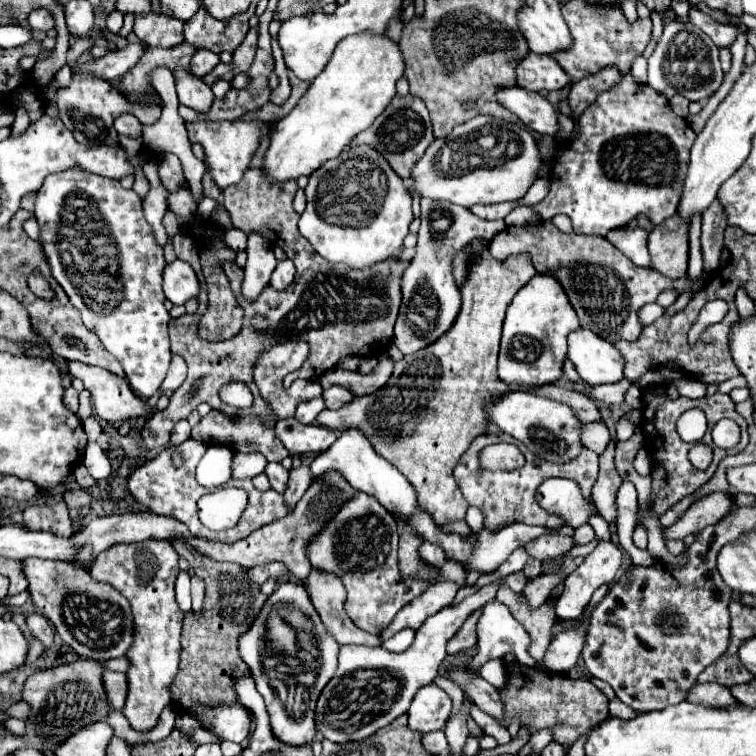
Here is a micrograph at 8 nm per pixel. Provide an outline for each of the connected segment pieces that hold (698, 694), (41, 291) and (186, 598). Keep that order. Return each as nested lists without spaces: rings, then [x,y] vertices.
[[[707,682],[707,684],[695,684],[695,688],[691,688],[687,692],[687,700],[695,702],[695,704],[703,704],[703,706],[719,706],[719,708],[727,708],[737,704],[737,700],[731,696],[729,688],[719,686],[715,682]]]
[[[31,274],[31,278],[29,278],[29,286],[31,286],[33,294],[37,294],[39,298],[47,298],[47,300],[55,298],[53,288],[51,288],[49,282],[43,278],[43,274]]]
[[[181,570],[177,578],[177,602],[183,612],[191,610],[191,596],[189,596],[189,572]]]

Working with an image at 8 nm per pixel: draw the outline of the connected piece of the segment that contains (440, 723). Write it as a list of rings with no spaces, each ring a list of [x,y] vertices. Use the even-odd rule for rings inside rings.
[[[427,684],[423,686],[423,690],[417,690],[407,710],[409,728],[417,732],[443,730],[449,712],[451,712],[451,698],[435,684]]]

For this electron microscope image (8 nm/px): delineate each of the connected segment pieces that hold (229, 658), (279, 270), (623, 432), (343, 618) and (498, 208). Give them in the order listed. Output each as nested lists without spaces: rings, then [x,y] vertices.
[[[171,542],[173,548],[189,562],[193,572],[201,576],[207,584],[205,606],[201,614],[189,612],[183,620],[181,632],[181,664],[177,678],[171,686],[173,706],[179,710],[189,710],[193,702],[217,704],[217,702],[233,702],[237,700],[233,678],[247,672],[247,664],[241,660],[237,652],[237,636],[253,624],[257,614],[261,612],[267,596],[259,590],[259,586],[251,584],[241,570],[241,566],[231,562],[211,562],[211,558],[203,558],[203,554],[195,554],[191,546],[183,546],[183,542]]]
[[[285,258],[285,260],[277,262],[275,272],[271,274],[271,286],[277,290],[283,290],[293,282],[293,278],[295,278],[295,266],[289,258]]]
[[[623,420],[623,422],[619,422],[616,426],[616,435],[617,440],[629,440],[631,436],[633,436],[633,432],[635,432],[635,424],[631,424],[631,422],[627,422],[627,420]]]
[[[313,570],[307,578],[307,592],[315,610],[319,612],[327,630],[335,636],[339,644],[363,644],[381,646],[381,638],[359,630],[343,610],[345,586],[339,582],[337,574],[327,574],[327,570]]]
[[[521,200],[505,202],[505,204],[491,204],[491,206],[473,206],[471,212],[479,218],[485,218],[485,220],[497,220],[497,218],[505,218],[519,204],[521,204]]]

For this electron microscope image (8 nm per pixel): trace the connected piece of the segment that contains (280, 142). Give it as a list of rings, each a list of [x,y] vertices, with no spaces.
[[[353,34],[343,38],[325,70],[311,82],[297,106],[271,130],[265,166],[273,182],[309,176],[339,152],[385,110],[395,96],[395,82],[405,74],[403,52],[387,34]]]

